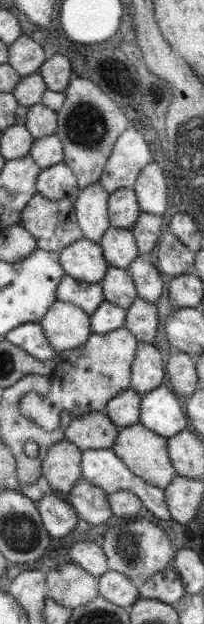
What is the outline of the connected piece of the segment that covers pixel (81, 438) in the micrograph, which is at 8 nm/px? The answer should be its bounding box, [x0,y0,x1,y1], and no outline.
[63,411,118,449]

